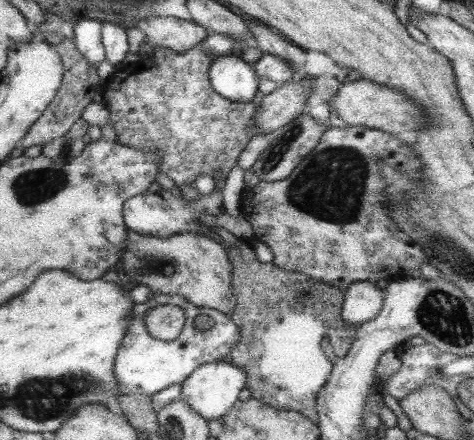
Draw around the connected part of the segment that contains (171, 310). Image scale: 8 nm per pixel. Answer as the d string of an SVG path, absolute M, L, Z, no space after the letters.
M159 304L150 308L144 316L149 335L167 342L179 336L185 320L184 310L174 304Z

